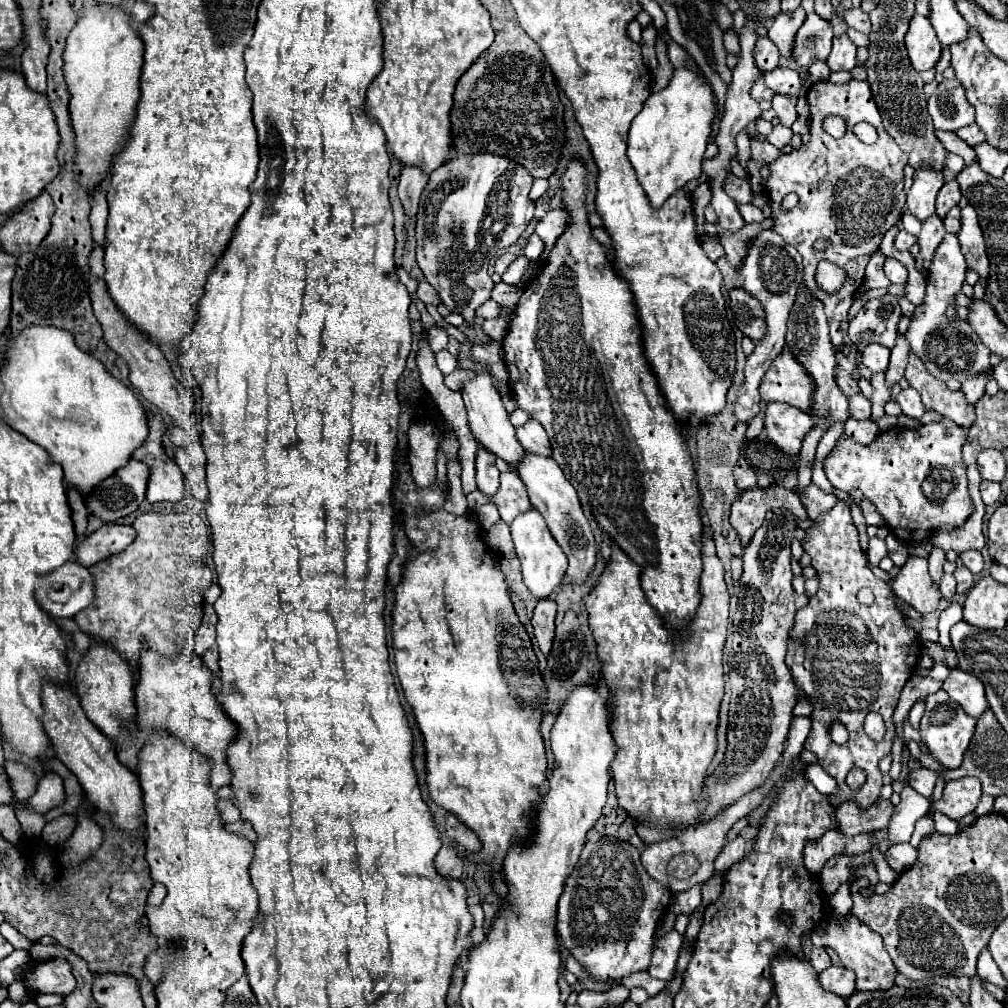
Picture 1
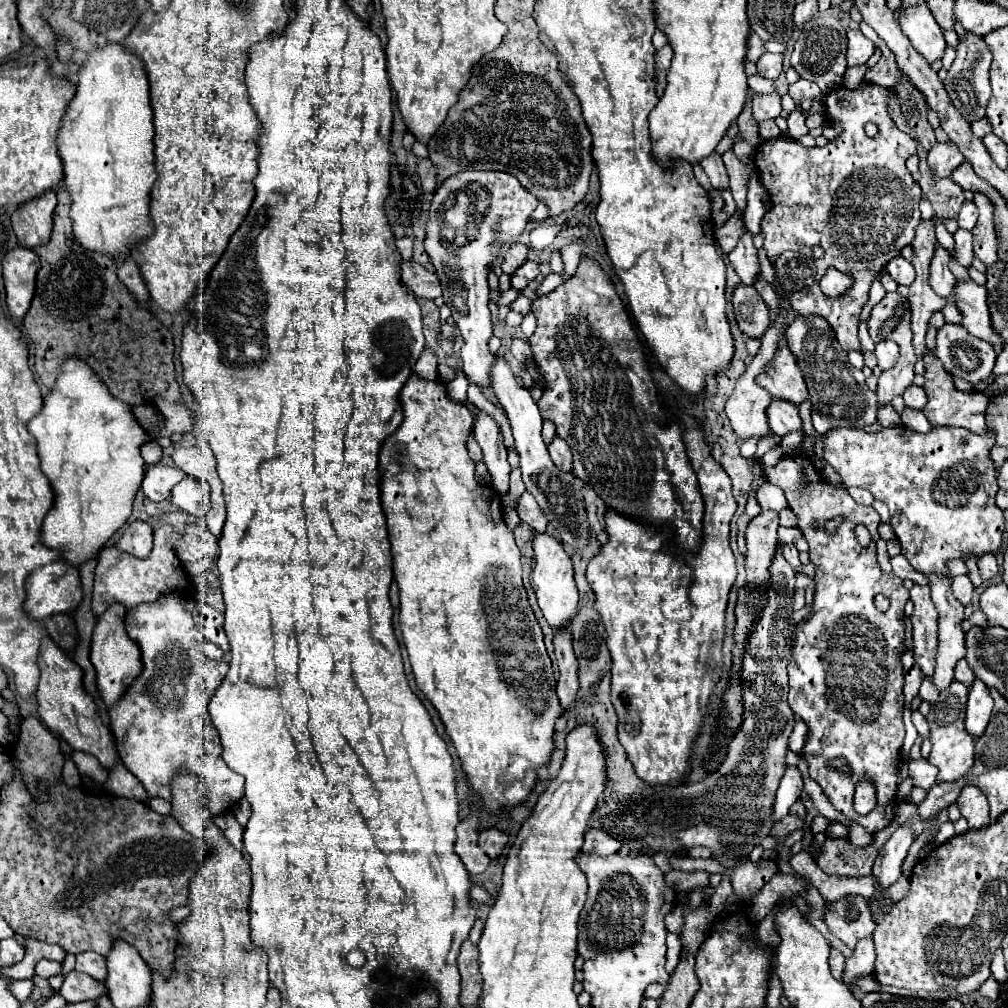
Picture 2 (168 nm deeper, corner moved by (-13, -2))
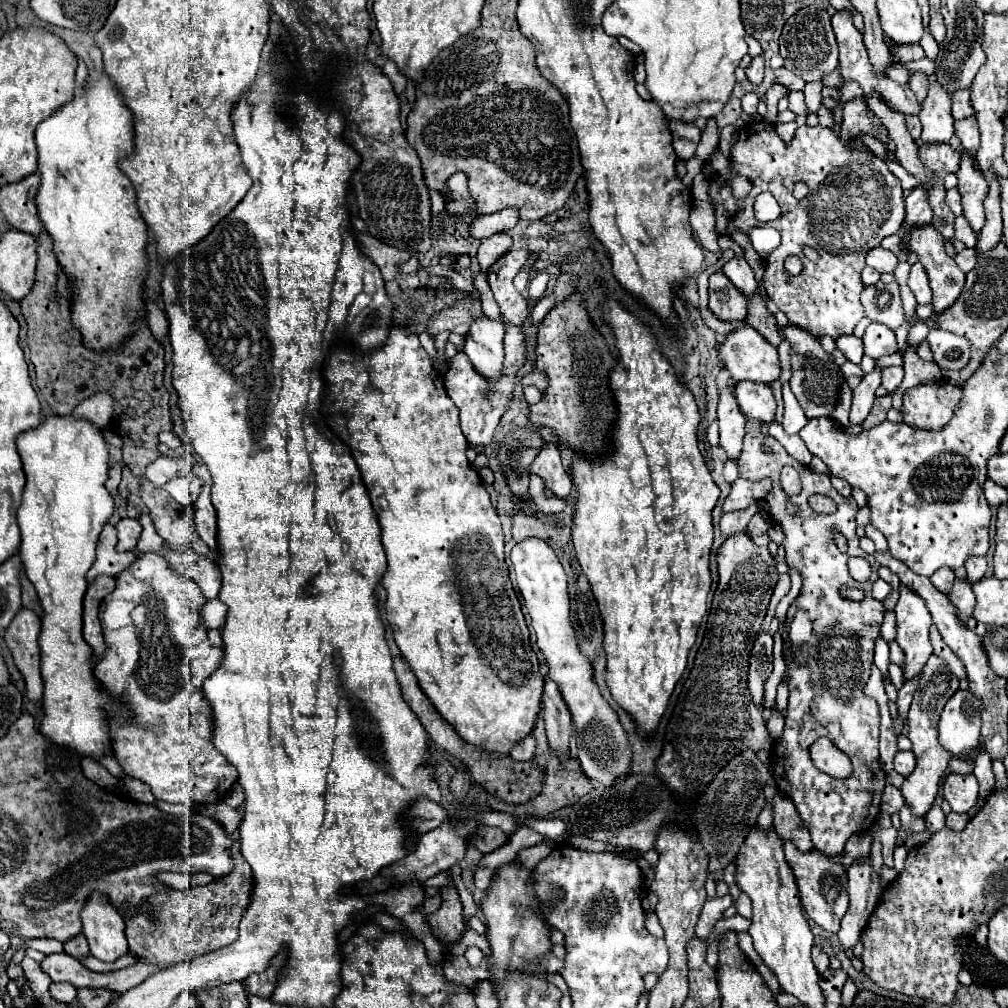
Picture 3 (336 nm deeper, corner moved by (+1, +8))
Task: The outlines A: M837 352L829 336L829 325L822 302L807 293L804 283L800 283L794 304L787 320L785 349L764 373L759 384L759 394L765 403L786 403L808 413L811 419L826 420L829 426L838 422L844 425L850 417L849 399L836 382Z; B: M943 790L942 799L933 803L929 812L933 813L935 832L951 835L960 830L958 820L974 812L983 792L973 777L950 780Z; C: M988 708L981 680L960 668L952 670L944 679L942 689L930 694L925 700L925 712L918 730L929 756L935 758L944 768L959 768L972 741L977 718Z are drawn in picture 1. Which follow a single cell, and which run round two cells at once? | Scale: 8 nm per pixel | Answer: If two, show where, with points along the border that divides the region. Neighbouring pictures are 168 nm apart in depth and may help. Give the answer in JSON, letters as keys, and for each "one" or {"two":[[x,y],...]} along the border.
{"A":{"two":[[785,349],[812,380],[812,405],[809,413]]},"B":{"two":[[933,813],[936,810],[941,811],[957,821]]},"C":{"two":[[943,688],[963,711],[976,719]]}}

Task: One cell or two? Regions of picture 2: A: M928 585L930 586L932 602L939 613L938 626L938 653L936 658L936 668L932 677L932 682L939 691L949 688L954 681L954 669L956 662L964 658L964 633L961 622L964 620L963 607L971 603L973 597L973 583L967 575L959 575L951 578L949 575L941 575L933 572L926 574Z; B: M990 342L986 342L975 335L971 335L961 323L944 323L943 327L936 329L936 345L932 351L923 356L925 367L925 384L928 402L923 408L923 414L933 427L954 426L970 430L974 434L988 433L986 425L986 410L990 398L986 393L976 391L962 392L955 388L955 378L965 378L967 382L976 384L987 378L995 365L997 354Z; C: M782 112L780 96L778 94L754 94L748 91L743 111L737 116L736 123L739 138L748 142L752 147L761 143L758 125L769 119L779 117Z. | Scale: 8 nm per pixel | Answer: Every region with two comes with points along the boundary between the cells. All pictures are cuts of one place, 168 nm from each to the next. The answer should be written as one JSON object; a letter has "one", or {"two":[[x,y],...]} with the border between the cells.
{"A":{"two":[[952,578],[950,590],[963,606]]},"B":{"two":[[932,351],[942,363],[942,366],[954,376]]},"C":{"two":[[754,94],[751,97],[751,119],[756,124]]}}

